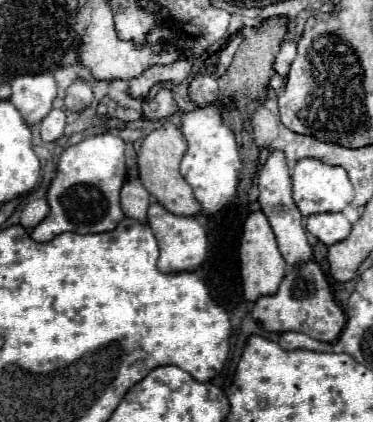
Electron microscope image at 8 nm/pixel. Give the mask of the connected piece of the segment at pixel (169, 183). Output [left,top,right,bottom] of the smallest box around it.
[138,121,200,215]

